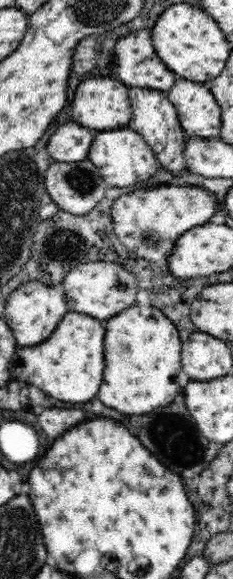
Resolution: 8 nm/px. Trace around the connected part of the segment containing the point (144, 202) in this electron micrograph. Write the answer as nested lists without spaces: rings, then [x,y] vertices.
[[[161,185],[149,191],[121,195],[112,205],[112,224],[127,252],[151,263],[168,259],[175,252],[180,235],[206,224],[217,213],[217,203],[209,190],[195,186]]]

